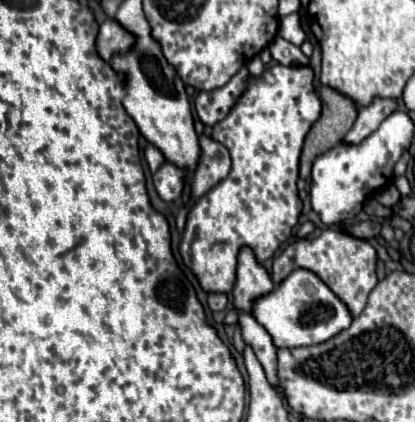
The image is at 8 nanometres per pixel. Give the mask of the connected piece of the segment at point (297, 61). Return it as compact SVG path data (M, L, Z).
M276 35L272 39L272 43L268 45L272 57L276 59L278 63L282 65L304 65L306 63L306 57L304 53L300 51L300 47L288 43L286 39L282 39L280 35Z

